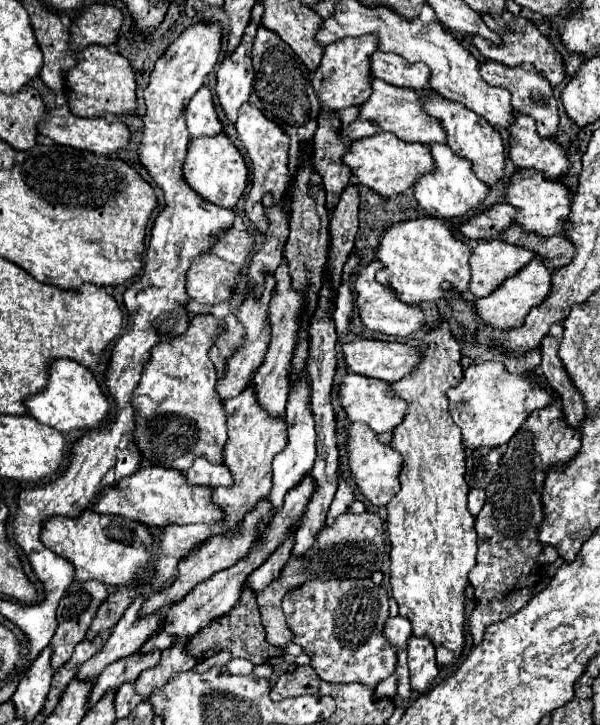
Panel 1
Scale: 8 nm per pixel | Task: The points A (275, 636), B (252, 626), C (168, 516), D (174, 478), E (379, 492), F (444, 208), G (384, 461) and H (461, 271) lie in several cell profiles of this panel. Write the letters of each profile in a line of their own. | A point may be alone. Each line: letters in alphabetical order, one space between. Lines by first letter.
A
B
C D
E G
F
H

